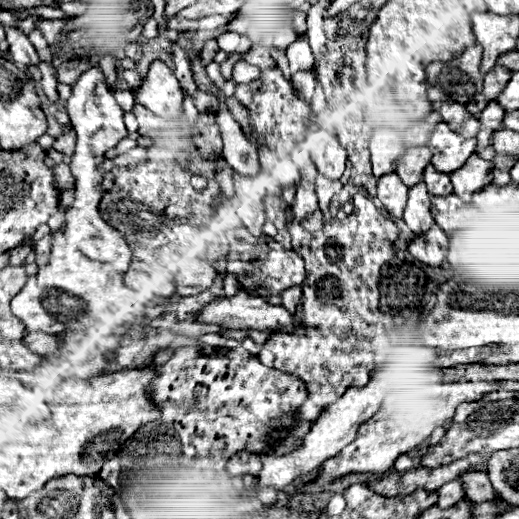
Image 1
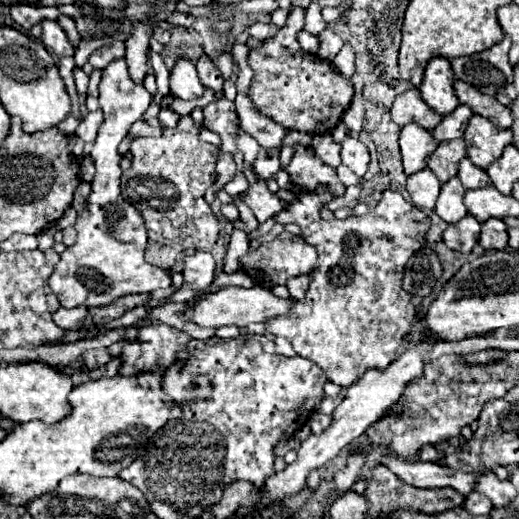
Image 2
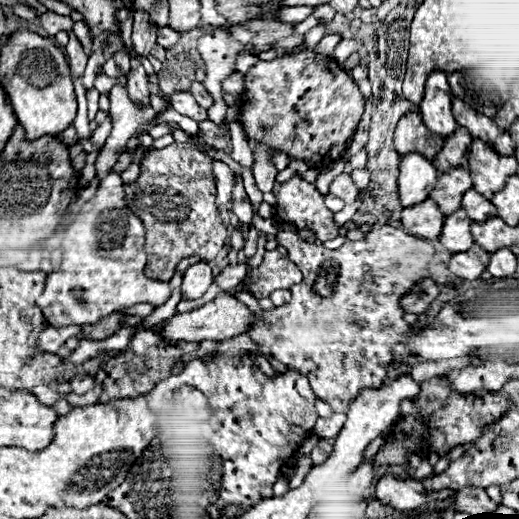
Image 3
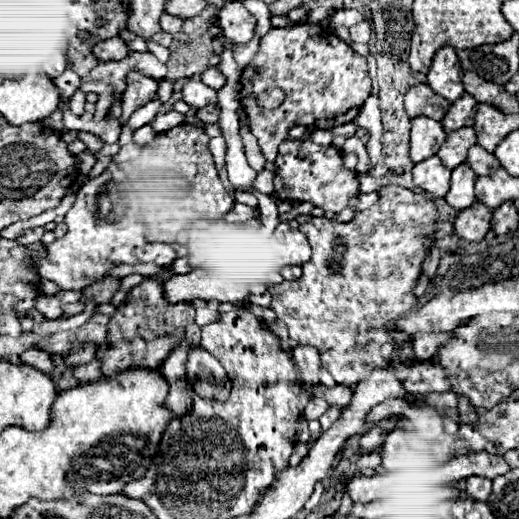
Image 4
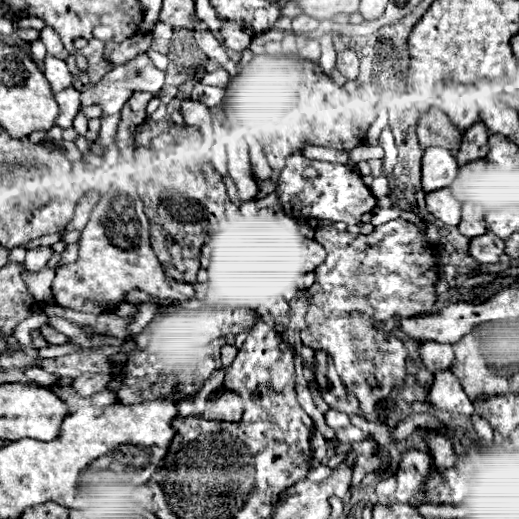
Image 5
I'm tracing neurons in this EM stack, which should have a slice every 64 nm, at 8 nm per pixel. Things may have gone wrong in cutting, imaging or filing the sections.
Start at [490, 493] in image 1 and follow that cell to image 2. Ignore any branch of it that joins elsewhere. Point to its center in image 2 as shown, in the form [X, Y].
[502, 492]

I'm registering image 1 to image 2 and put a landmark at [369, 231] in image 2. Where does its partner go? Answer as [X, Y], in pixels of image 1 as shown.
[348, 243]

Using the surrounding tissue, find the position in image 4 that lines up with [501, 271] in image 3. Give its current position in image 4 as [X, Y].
[502, 226]

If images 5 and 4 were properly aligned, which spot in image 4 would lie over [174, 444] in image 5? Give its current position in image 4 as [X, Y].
[165, 436]

